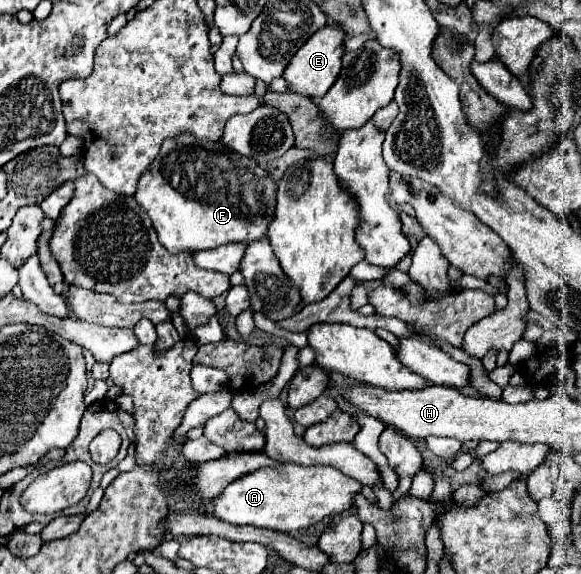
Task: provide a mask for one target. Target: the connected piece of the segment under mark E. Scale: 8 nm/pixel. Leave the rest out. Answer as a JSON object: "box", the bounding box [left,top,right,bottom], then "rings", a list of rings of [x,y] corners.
{"box":[282,25,344,97],"rings":[[[338,25],[322,27],[296,51],[296,55],[290,59],[288,67],[284,69],[282,77],[288,83],[288,91],[306,97],[324,97],[340,73],[342,55],[344,55],[344,31]]]}

